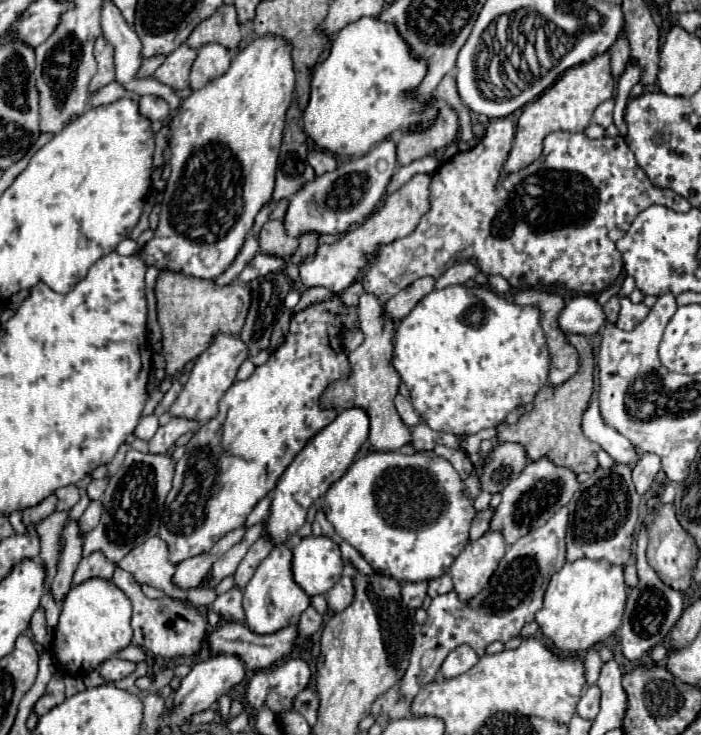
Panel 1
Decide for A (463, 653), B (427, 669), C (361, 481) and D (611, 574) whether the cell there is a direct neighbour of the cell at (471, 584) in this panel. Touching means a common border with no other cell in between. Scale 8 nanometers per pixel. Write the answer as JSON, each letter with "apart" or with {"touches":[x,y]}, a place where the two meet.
{"A":"apart","B":{"touches":[486,586]},"C":{"touches":[456,556]},"D":"apart"}

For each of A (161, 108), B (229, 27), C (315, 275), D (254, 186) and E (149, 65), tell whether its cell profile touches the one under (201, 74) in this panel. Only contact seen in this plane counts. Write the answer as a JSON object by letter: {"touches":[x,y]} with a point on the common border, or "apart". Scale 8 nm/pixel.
{"A":"apart","B":{"touches":[218,43]},"C":"apart","D":{"touches":[215,77]},"E":"apart"}

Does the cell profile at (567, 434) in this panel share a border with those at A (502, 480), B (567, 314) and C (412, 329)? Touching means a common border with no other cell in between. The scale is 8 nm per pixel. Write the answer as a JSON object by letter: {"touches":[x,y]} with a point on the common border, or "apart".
{"A":{"touches":[520,445]},"B":{"touches":[580,334]},"C":{"touches":[536,394]}}

